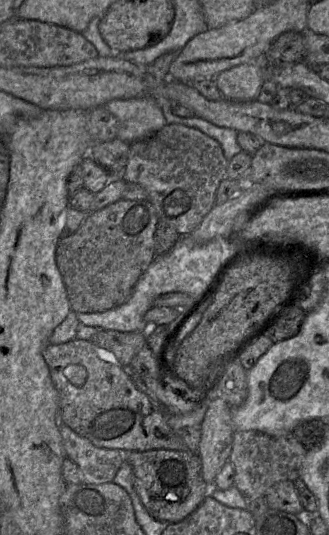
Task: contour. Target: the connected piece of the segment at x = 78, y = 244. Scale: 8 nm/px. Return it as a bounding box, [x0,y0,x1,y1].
[56,199,157,312]

